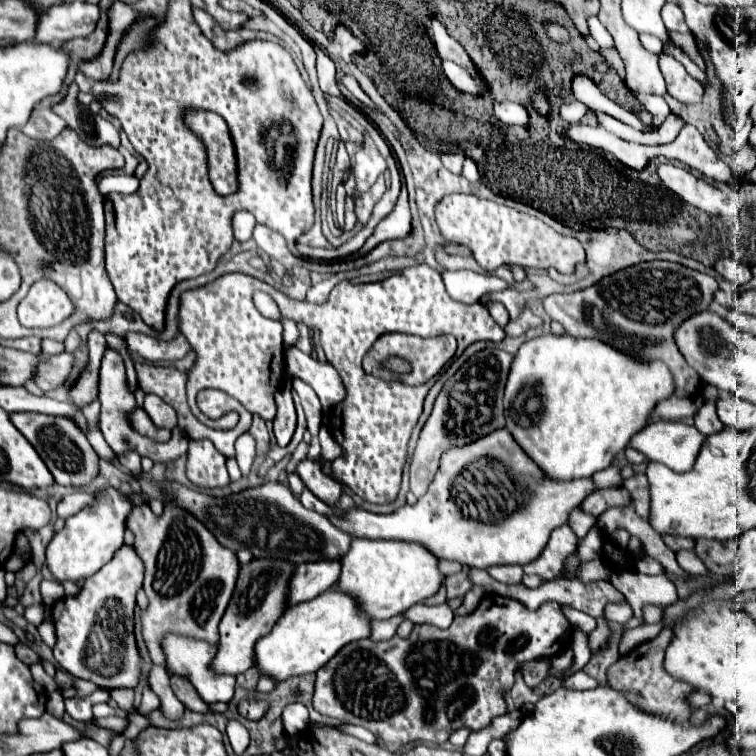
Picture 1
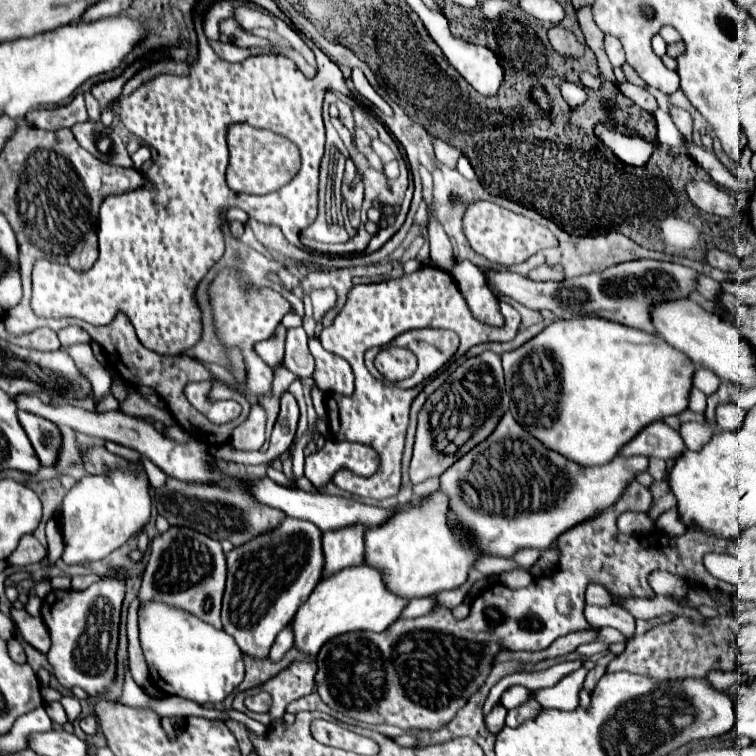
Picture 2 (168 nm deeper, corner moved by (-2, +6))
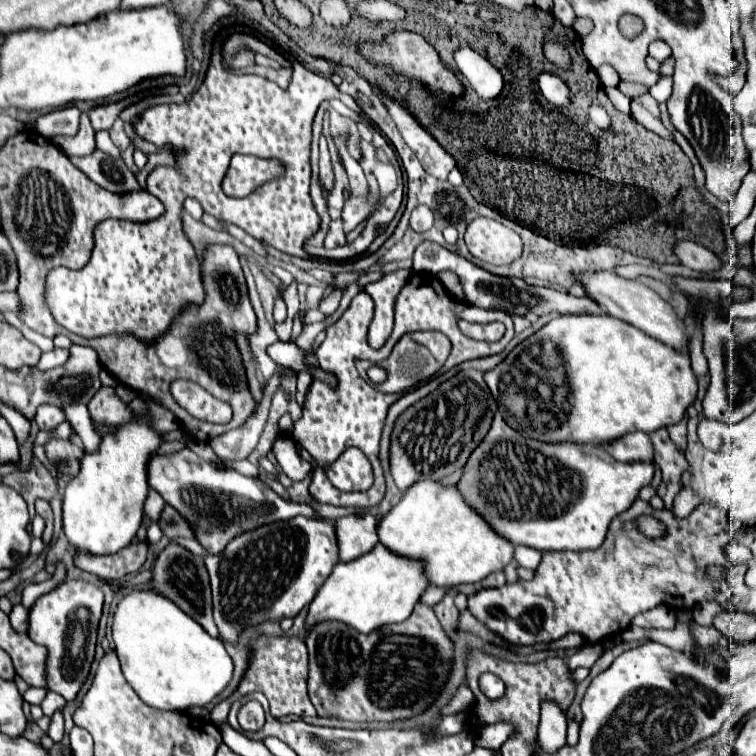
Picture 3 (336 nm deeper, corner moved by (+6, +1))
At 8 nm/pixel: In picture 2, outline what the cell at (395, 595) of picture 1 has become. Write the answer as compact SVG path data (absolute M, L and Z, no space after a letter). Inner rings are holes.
M438 492L428 496L418 506L408 504L400 508L384 528L372 528L372 532L366 532L364 562L384 576L386 588L396 596L404 600L426 598L458 588L466 582L468 570L472 568L476 556L460 544L458 536L452 536L446 522L446 508L448 498Z

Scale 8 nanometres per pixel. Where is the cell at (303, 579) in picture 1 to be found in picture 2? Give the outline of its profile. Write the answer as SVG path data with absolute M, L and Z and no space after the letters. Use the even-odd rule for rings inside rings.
M348 528L344 532L324 532L324 570L322 580L334 576L336 572L360 566L364 562L364 528Z

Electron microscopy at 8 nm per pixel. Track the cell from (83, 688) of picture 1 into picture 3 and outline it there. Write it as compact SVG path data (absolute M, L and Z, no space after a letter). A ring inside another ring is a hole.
M60 709L52 715L52 723L50 723L46 735L48 735L54 743L60 743L60 741L62 741L62 735L64 735L64 717L62 717L62 711L60 711Z

